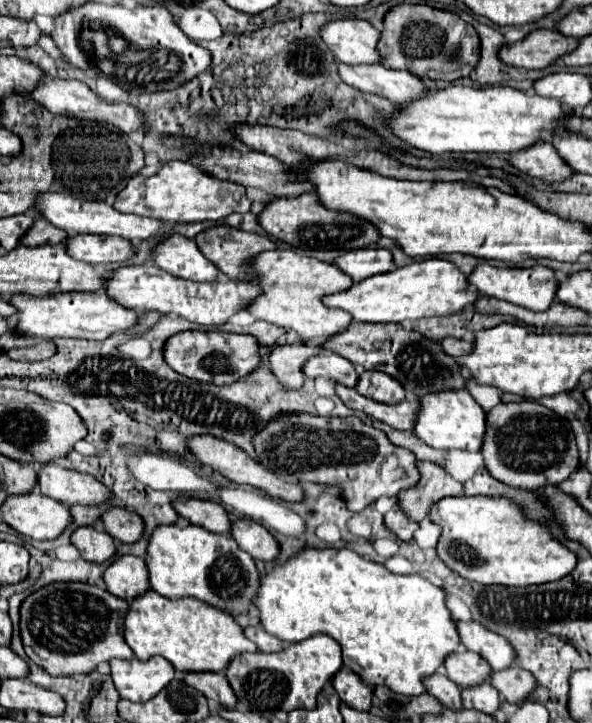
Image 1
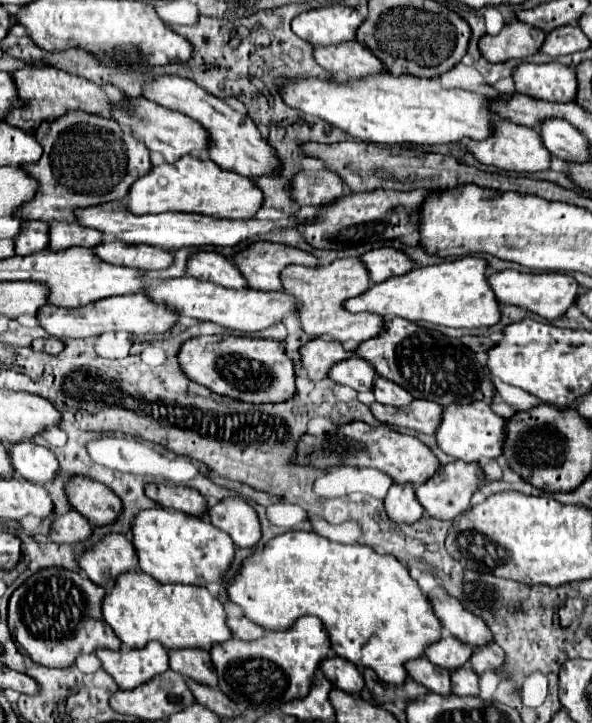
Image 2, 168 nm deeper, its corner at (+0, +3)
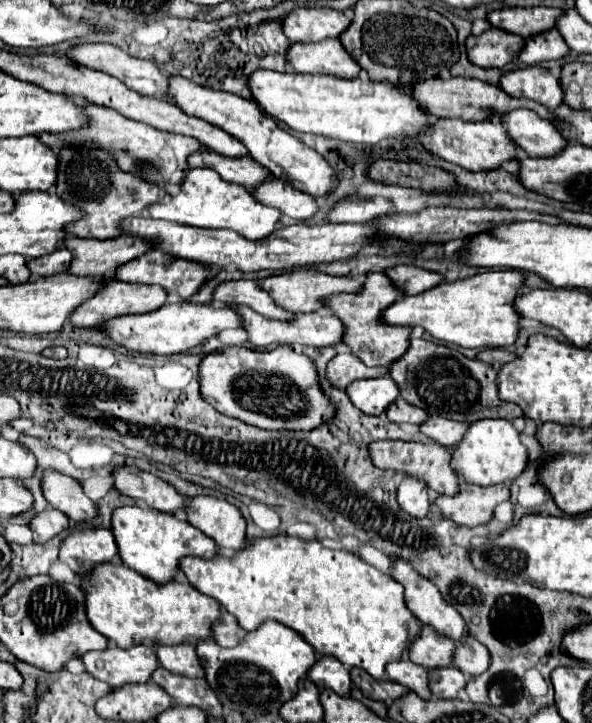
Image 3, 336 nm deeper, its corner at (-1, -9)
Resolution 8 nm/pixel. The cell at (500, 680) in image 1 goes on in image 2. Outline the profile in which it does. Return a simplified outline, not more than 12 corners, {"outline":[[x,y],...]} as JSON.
{"outline":[[498,644],[478,648],[470,658],[476,674],[500,670],[506,654]]}

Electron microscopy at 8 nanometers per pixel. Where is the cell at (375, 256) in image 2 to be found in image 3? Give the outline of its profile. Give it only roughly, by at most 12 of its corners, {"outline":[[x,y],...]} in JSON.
{"outline":[[417,266],[385,272],[407,296],[443,282],[443,276]]}

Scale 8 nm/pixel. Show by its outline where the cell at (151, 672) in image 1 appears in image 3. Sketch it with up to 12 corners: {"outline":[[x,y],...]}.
{"outline":[[151,644],[85,652],[91,676],[111,688],[147,682],[159,666]]}

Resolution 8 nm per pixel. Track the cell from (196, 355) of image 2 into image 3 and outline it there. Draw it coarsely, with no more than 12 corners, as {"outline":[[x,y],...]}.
{"outline":[[291,346],[201,362],[201,396],[263,430],[335,418],[315,362]]}

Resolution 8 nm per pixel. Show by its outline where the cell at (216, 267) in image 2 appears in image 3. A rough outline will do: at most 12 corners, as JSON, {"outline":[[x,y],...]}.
{"outline":[[253,280],[225,282],[213,304],[243,304],[255,312],[293,320],[295,314]]}

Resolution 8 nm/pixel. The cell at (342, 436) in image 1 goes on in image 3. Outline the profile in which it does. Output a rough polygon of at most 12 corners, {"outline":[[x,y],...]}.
{"outline":[[435,442],[371,444],[377,468],[425,480],[435,494],[459,492],[451,450]]}

